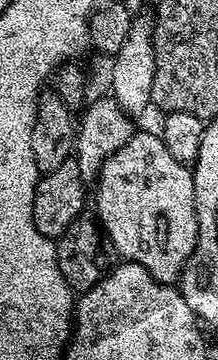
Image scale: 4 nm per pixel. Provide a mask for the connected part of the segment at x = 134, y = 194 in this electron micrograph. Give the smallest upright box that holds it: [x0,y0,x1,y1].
[96,130,198,281]

